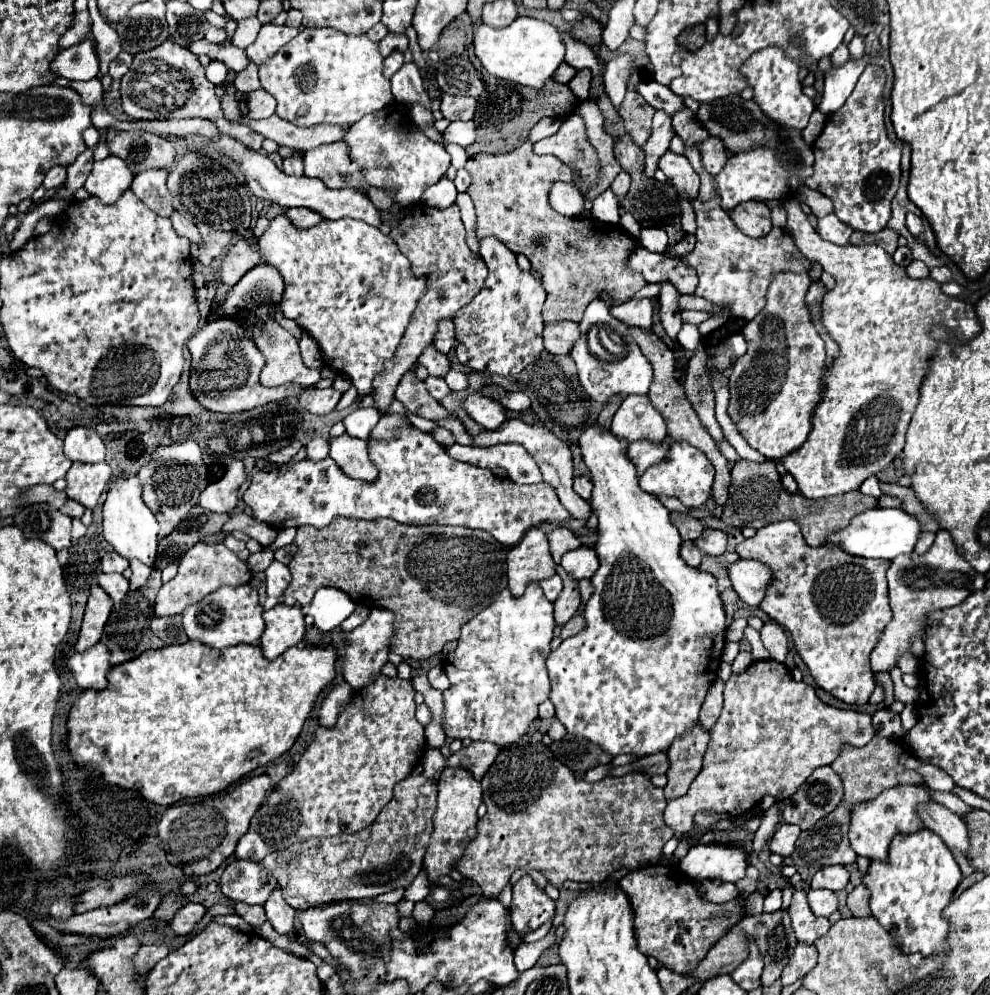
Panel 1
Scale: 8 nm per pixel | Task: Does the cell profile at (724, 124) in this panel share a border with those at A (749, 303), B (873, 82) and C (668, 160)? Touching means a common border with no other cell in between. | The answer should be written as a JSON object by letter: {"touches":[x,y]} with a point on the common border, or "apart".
{"A":{"touches":[702,125]},"B":{"touches":[813,155]},"C":"apart"}

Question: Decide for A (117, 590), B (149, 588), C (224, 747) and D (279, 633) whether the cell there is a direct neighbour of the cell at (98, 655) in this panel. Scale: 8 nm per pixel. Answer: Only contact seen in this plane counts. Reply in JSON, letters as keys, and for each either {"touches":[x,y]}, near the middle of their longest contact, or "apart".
{"A":"apart","B":{"touches":[109,651]},"C":{"touches":[101,689]},"D":"apart"}

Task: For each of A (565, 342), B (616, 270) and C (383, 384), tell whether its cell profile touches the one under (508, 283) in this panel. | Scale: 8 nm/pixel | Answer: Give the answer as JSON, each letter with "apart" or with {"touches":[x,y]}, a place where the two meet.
{"A":{"touches":[542,336]},"B":{"touches":[500,241]},"C":{"touches":[480,289]}}

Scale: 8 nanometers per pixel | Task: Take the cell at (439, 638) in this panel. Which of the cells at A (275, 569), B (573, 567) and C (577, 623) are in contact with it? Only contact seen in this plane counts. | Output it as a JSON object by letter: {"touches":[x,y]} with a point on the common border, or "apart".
{"A":{"touches":[290,579]},"B":"apart","C":"apart"}

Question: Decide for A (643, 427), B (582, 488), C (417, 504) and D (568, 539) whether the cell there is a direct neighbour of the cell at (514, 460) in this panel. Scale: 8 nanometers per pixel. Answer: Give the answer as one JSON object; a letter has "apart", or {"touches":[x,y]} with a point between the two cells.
{"A":"apart","B":"apart","C":{"touches":[465,461]},"D":"apart"}

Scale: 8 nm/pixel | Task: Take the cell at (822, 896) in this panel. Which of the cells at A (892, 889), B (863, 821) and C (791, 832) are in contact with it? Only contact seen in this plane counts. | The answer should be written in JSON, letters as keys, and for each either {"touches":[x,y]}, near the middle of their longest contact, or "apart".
{"A":"apart","B":"apart","C":"apart"}

